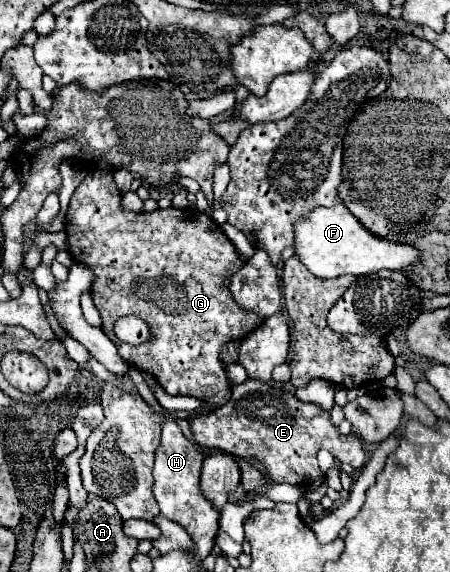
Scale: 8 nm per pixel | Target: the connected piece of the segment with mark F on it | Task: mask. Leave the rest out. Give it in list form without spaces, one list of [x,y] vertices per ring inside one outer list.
[[[343,202],[335,206],[315,208],[305,220],[297,222],[295,226],[295,254],[301,262],[319,278],[335,278],[341,274],[373,274],[381,268],[387,270],[405,270],[407,266],[419,260],[419,250],[413,244],[389,242],[383,236],[371,234],[365,226],[345,208]]]

